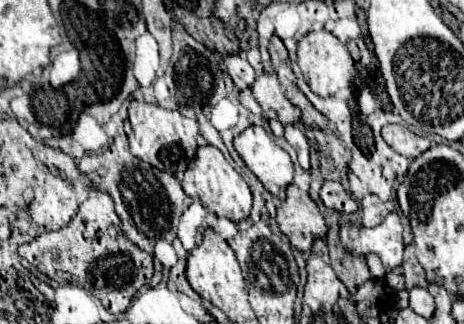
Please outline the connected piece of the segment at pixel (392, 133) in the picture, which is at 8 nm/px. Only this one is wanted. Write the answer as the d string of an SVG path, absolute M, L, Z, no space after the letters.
M385 125L381 129L383 139L403 157L415 159L419 157L423 151L429 149L431 141L427 137L419 137L413 131L409 131L405 125Z

